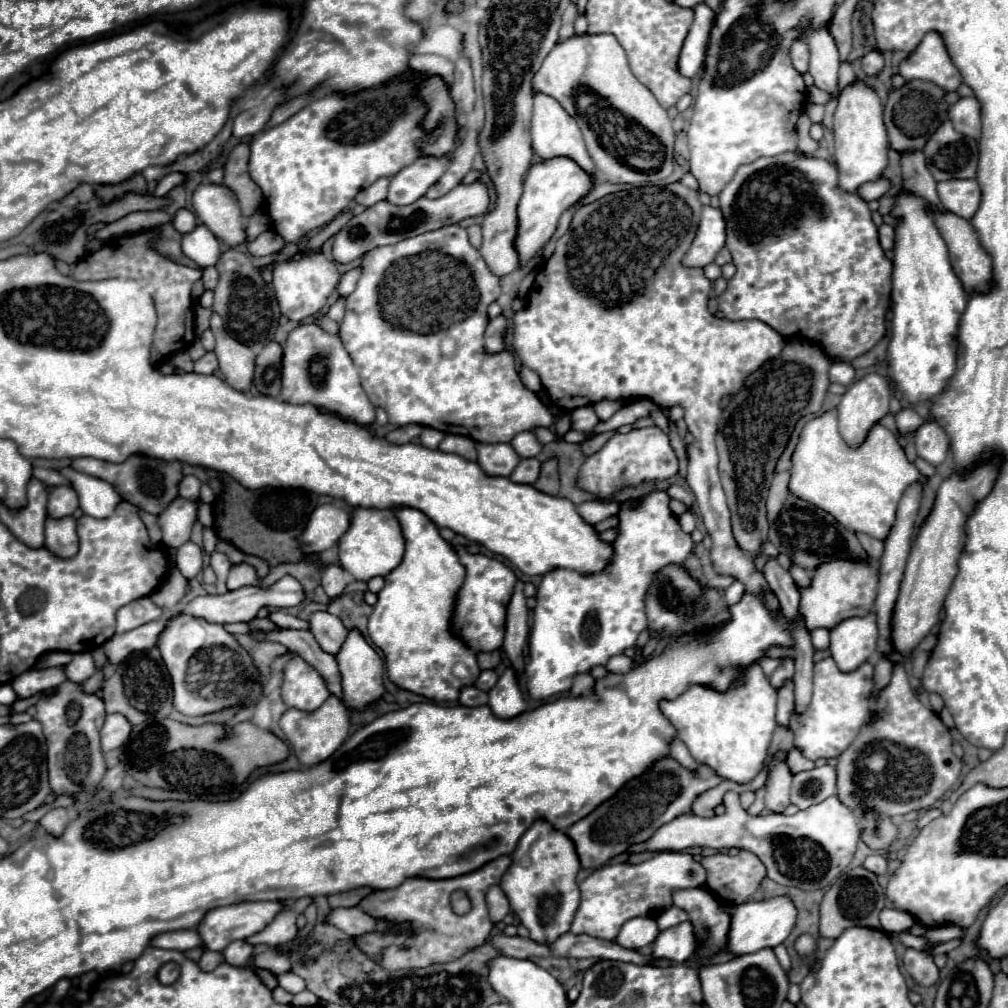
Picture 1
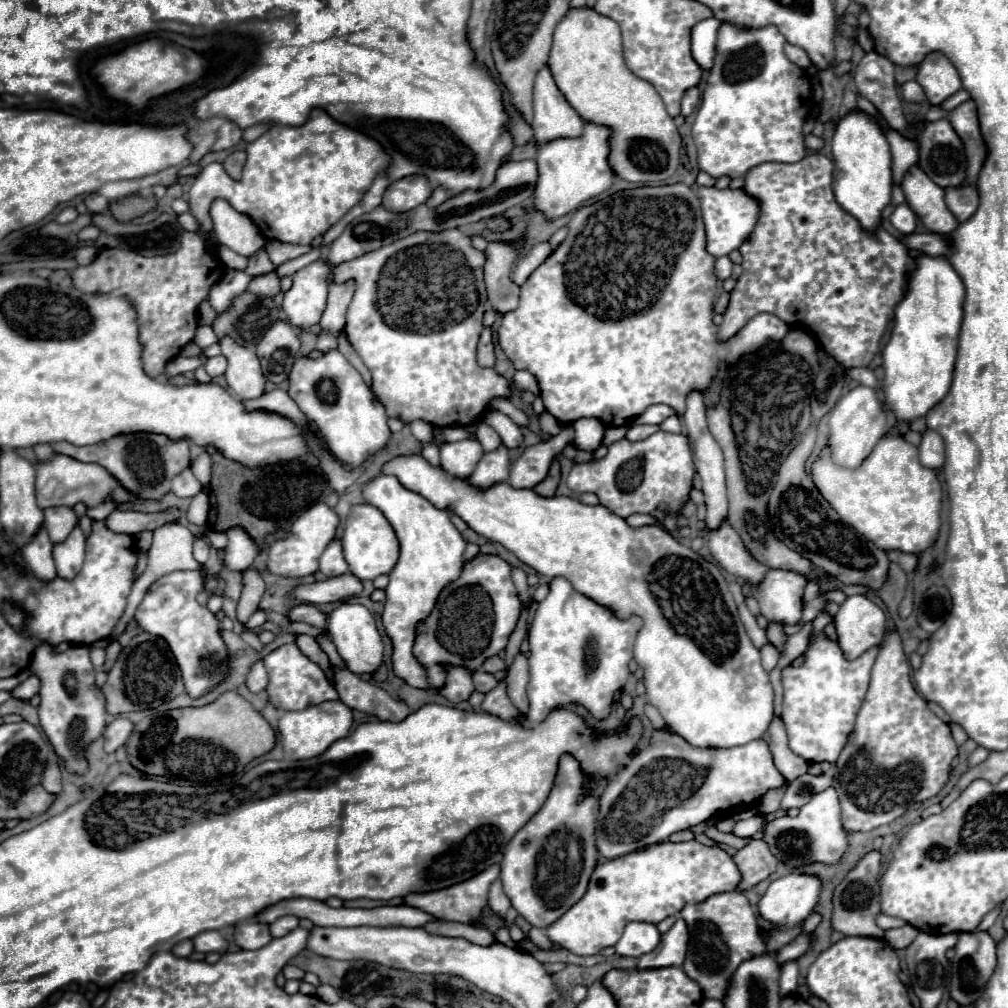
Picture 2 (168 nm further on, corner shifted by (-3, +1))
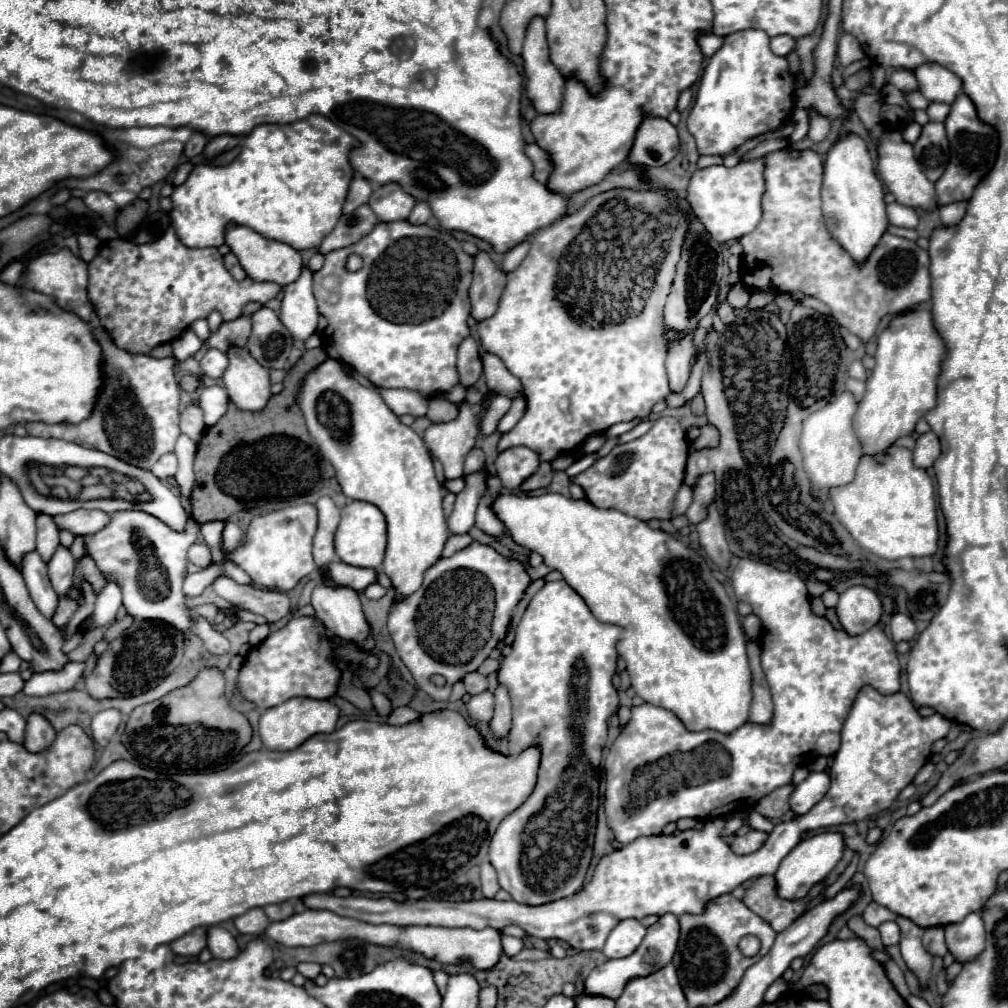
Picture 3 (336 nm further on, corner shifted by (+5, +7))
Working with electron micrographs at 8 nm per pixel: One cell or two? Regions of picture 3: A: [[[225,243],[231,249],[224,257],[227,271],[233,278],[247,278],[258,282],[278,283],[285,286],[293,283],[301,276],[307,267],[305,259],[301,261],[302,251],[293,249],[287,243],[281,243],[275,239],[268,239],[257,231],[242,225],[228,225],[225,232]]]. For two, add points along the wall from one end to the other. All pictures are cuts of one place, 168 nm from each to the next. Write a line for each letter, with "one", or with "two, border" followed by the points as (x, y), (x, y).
A: two, border (232, 251), (239, 264), (248, 276)

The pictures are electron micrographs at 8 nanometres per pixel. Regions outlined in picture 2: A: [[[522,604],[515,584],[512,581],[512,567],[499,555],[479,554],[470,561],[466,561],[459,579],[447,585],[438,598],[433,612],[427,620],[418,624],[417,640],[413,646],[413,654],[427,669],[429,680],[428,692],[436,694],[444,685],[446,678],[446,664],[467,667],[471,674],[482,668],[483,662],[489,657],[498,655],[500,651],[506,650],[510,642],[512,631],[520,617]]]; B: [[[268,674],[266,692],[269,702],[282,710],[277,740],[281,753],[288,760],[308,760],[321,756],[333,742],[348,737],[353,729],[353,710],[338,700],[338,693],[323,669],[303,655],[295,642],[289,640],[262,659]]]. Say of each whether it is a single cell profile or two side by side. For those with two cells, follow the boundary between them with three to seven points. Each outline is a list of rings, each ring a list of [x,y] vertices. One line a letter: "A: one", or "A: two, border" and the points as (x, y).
A: one
B: two, border (337, 700), (324, 700), (301, 710), (283, 711)

